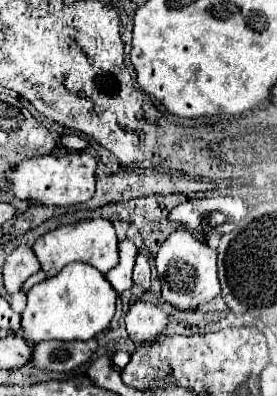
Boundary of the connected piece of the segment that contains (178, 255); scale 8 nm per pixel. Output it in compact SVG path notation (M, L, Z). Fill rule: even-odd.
M178 227L164 243L162 251L156 253L154 265L162 281L164 299L178 309L196 309L206 301L212 301L220 293L218 271L216 271L218 251L208 247L196 235L190 235L184 227Z

